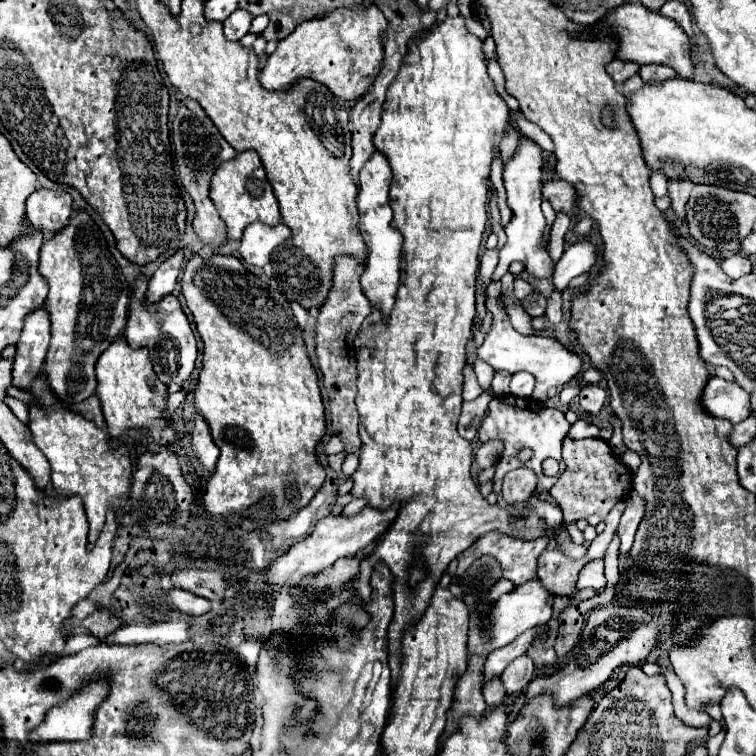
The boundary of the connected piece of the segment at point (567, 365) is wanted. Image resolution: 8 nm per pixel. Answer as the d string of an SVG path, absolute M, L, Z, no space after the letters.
M487 298L487 308L491 308L491 314L493 314L493 326L485 336L485 342L477 348L477 358L491 364L493 370L507 370L511 374L521 372L521 370L531 372L537 378L535 392L533 392L535 400L539 400L541 396L547 396L547 390L551 386L561 388L563 384L567 384L569 380L573 380L579 374L583 360L577 354L569 352L565 346L561 346L555 338L519 334L511 326L511 320L505 312L505 306L499 298Z

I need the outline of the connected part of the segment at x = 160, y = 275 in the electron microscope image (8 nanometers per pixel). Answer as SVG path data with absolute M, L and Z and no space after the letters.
M177 250L171 258L167 258L157 268L157 272L151 276L151 282L149 282L149 292L147 292L147 300L149 302L161 300L165 294L173 292L175 282L177 282L177 274L179 274L179 268L181 268L183 260L185 260L183 250Z

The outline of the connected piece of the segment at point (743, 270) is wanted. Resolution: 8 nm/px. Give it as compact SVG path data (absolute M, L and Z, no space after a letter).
M735 254L735 256L727 258L727 260L723 260L721 268L723 268L723 272L725 272L729 278L733 278L733 280L737 280L737 278L741 278L741 276L745 276L745 274L751 274L751 270L753 270L749 258L745 258L745 256L741 256L741 254Z

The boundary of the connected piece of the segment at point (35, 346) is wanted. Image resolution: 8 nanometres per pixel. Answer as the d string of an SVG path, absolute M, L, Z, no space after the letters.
M45 306L35 308L25 316L23 334L17 342L17 354L13 362L13 386L27 388L31 380L41 372L45 352L49 348L49 314Z

